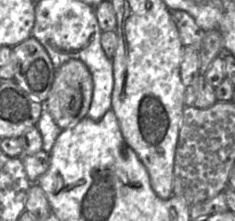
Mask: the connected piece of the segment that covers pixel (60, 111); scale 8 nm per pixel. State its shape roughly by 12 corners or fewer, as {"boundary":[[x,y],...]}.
{"boundary":[[70,59],[55,70],[44,108],[64,130],[87,116],[93,79]]}

